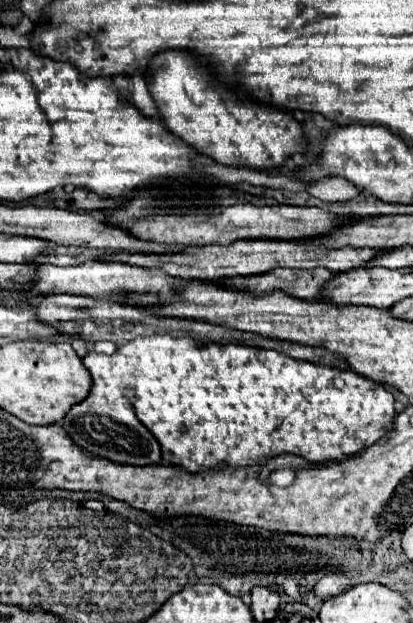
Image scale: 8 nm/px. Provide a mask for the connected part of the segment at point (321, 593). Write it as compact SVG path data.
M333 572L333 574L323 576L323 578L315 584L313 592L315 592L315 596L317 596L319 600L327 600L329 596L341 594L347 586L349 586L349 578L347 578L343 572Z

